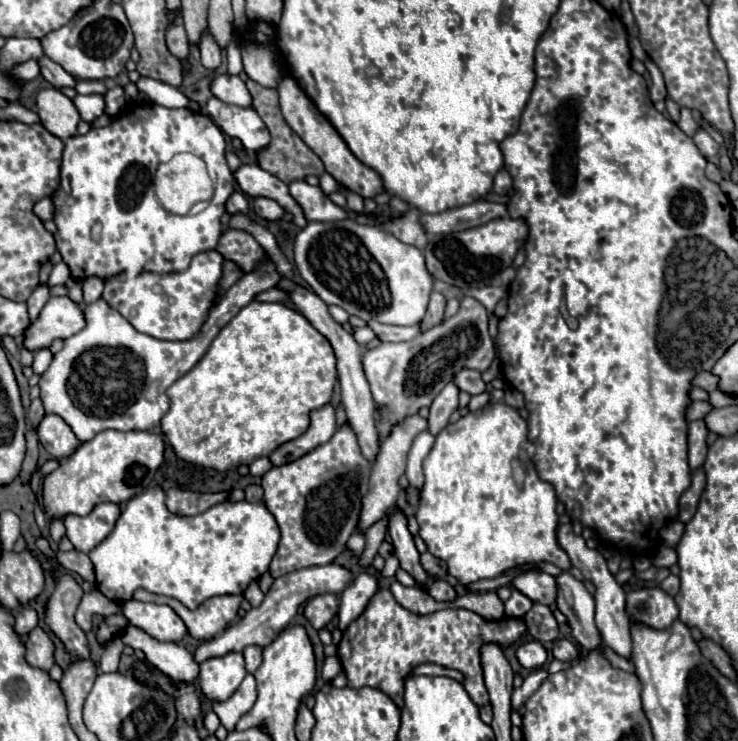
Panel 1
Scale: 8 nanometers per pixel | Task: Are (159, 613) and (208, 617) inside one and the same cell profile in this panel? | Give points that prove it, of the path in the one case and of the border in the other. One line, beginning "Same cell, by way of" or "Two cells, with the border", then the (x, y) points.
Two cells, with the border (134, 599), (142, 602), (170, 605), (186, 623), (186, 626), (189, 628), (189, 634)

